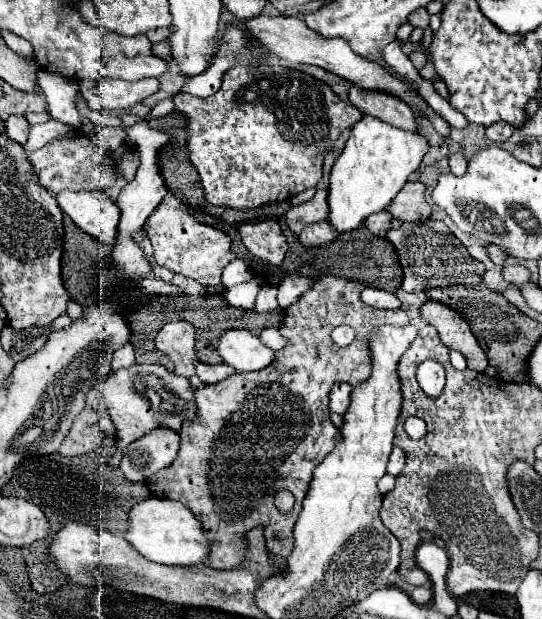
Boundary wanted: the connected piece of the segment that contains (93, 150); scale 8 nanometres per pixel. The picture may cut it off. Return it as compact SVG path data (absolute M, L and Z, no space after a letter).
M77 137L77 139L53 139L39 151L33 151L29 155L29 161L33 163L35 175L39 177L39 183L51 193L57 195L65 189L79 191L79 189L107 189L113 185L115 179L119 179L119 171L115 167L109 167L101 161L101 149L95 145L97 137Z

